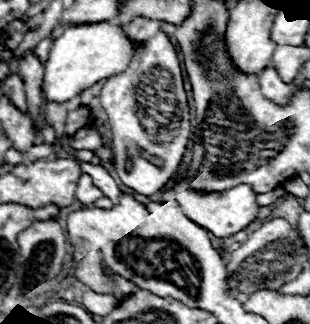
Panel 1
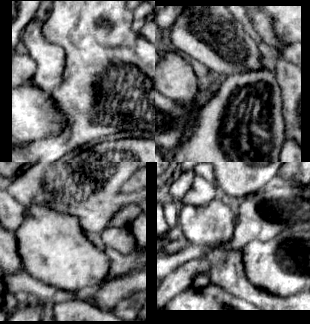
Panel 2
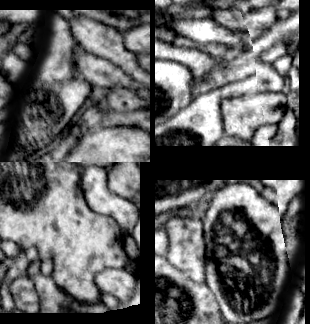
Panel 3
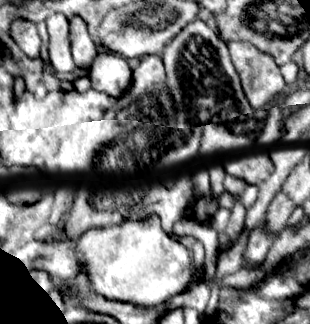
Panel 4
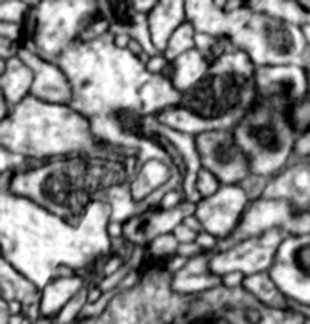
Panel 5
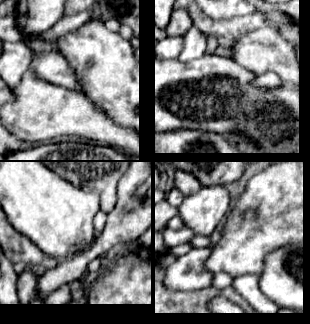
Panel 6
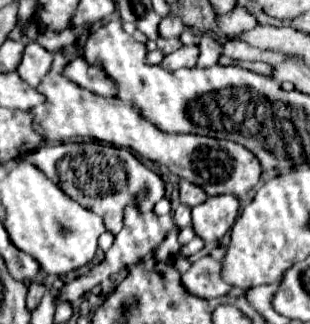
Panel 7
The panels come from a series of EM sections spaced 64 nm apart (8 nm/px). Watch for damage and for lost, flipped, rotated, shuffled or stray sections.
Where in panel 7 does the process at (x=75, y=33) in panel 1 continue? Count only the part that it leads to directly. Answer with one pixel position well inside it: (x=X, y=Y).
(x=39, y=219)

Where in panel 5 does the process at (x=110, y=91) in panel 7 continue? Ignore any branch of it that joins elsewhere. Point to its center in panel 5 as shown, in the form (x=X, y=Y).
(x=51, y=84)

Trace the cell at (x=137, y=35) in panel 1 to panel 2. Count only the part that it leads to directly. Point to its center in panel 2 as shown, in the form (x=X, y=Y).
(x=11, y=212)

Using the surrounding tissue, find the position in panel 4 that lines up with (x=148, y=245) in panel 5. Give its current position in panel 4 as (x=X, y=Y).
(x=213, y=228)

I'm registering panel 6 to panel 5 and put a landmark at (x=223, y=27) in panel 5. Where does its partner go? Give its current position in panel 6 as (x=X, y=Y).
(x=220, y=3)

